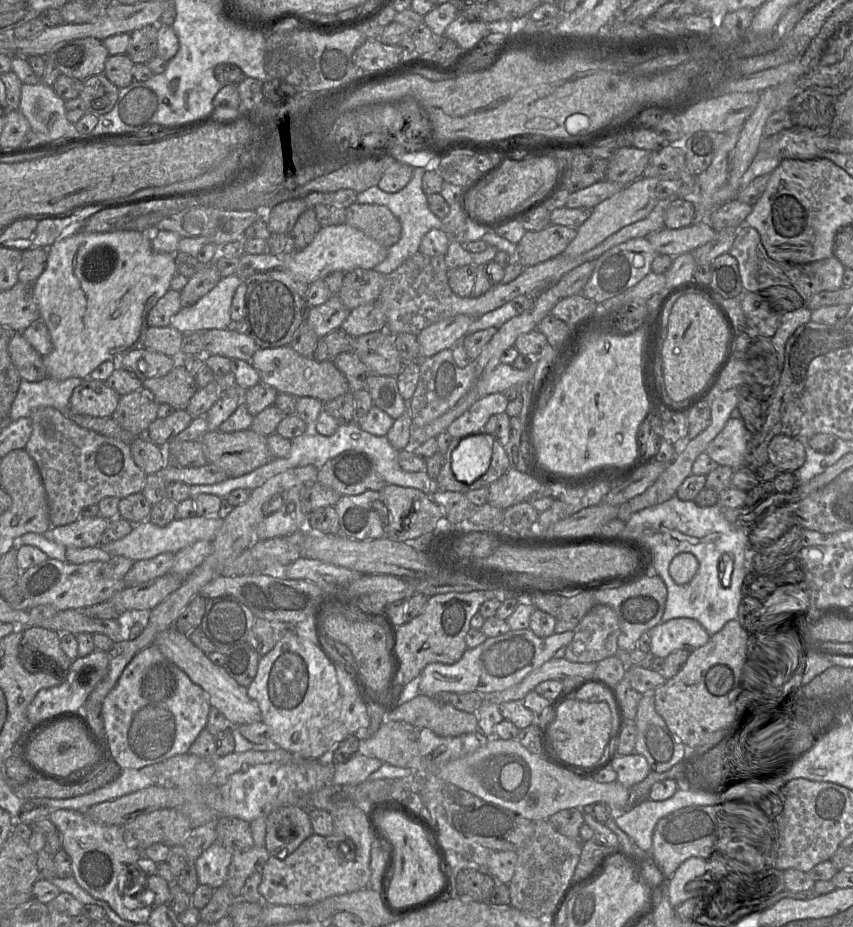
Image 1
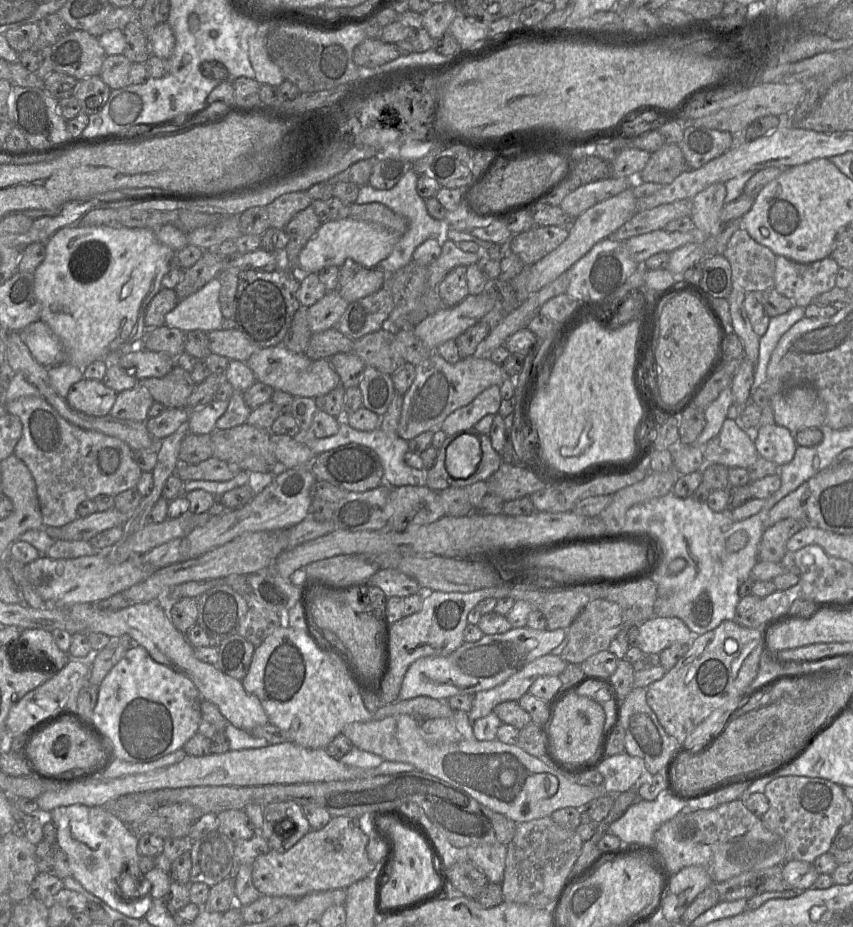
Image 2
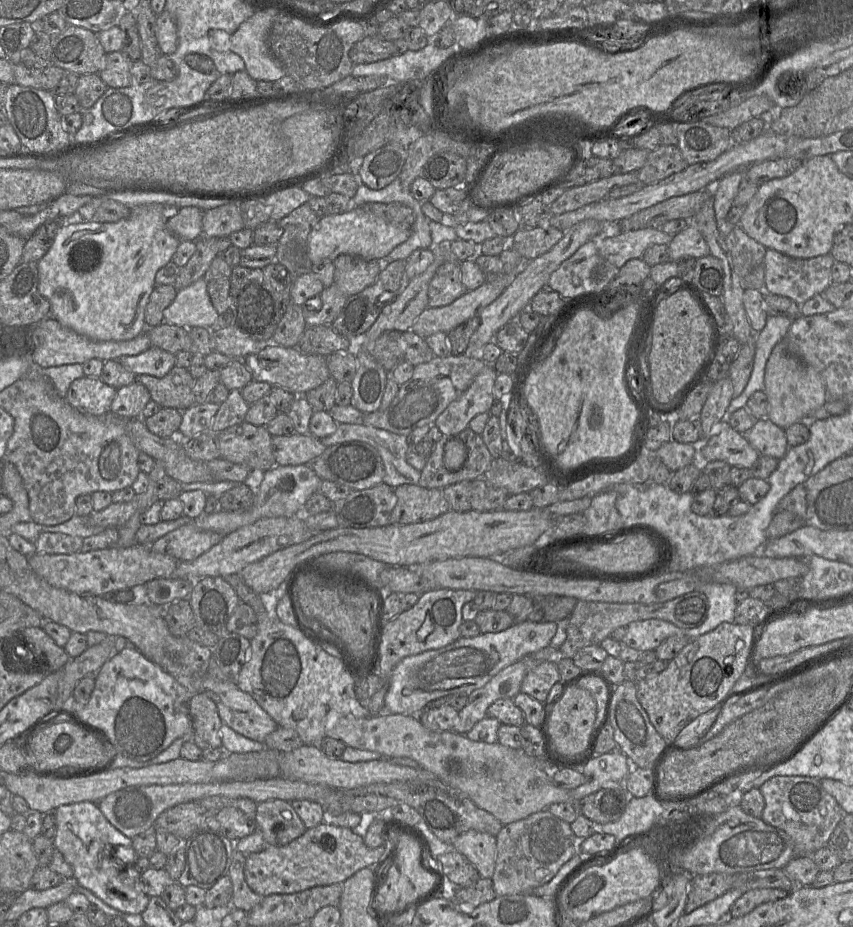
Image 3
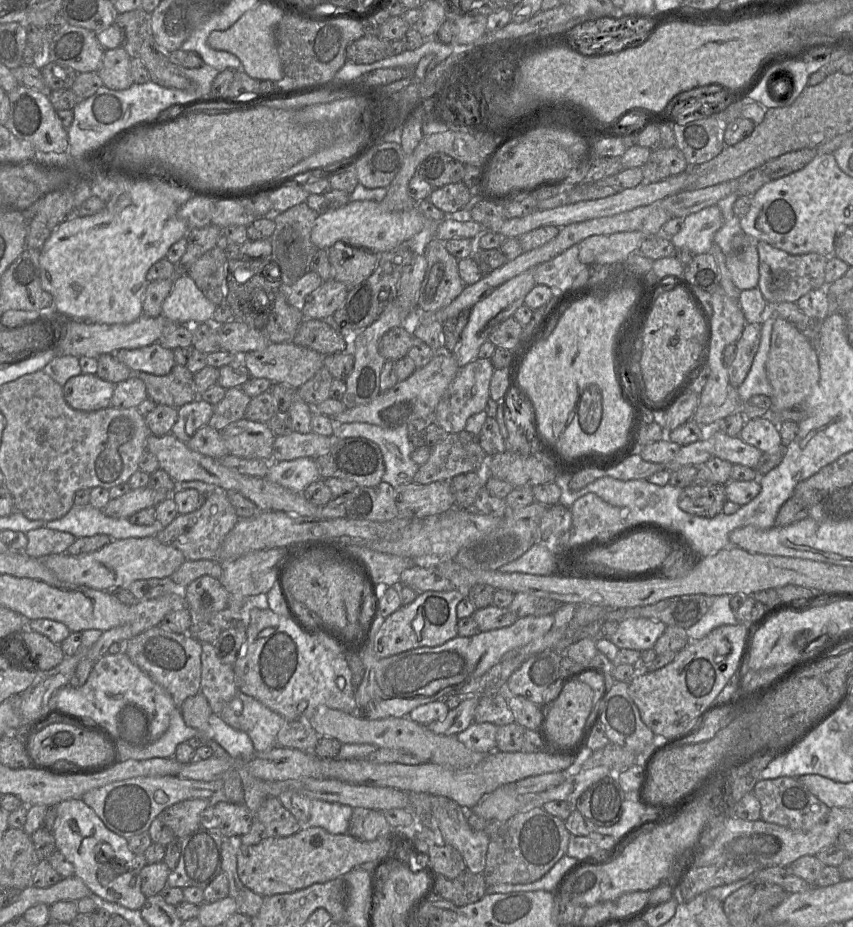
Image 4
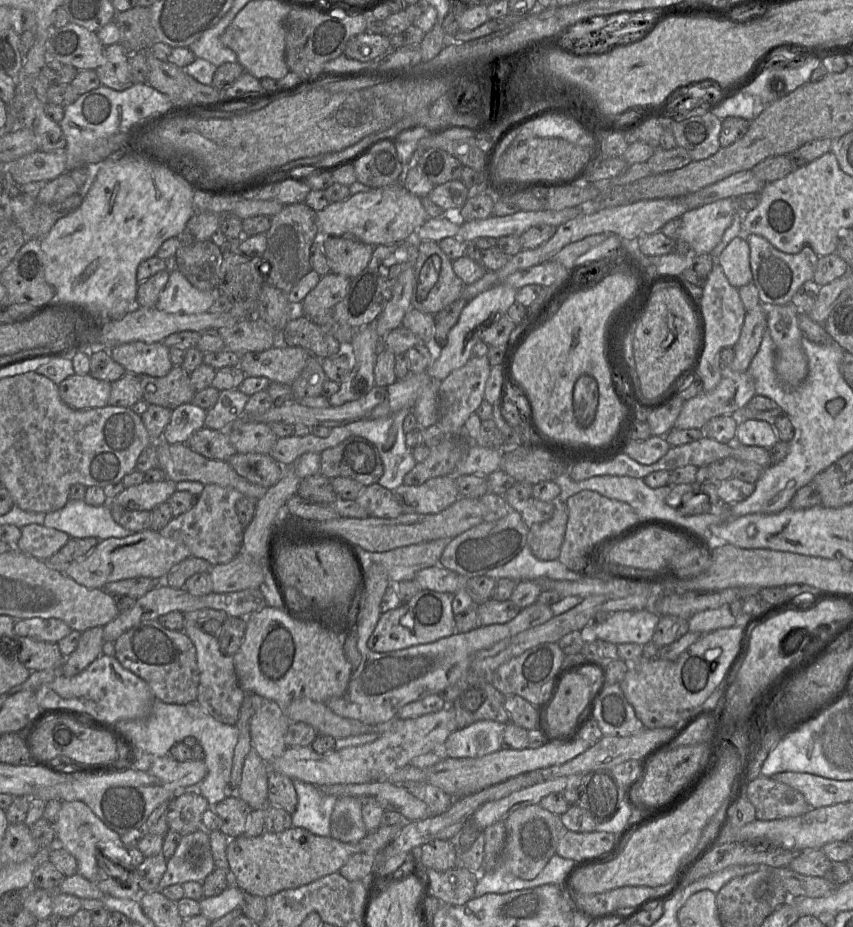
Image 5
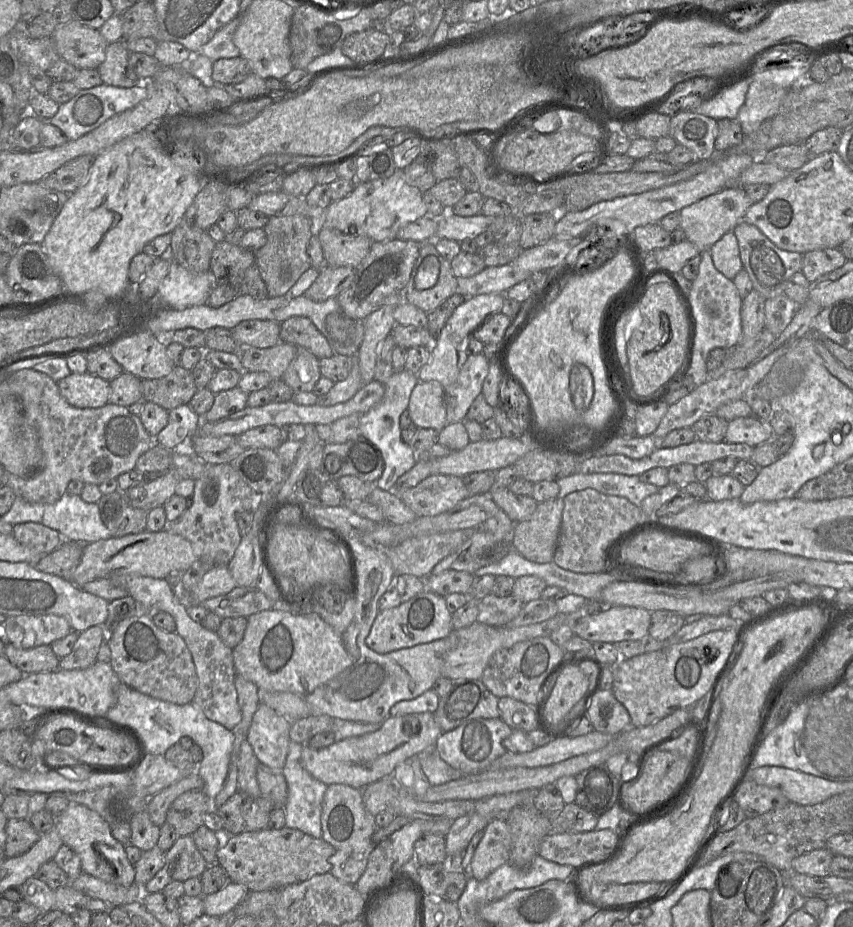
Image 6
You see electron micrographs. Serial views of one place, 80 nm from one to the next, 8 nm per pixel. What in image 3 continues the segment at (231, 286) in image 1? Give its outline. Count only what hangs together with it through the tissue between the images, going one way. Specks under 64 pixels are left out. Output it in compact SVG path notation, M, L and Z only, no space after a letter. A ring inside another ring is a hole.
M203 278L177 291L174 301L163 311L165 323L186 329L193 327L211 329L218 315Z

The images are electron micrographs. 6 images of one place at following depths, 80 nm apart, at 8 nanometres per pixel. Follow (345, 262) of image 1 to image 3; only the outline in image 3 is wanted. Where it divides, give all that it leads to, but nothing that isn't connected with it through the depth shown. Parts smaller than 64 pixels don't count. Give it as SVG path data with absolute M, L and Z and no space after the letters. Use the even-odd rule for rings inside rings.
M352 205L343 213L319 218L308 236L308 255L312 263L327 259L334 261L341 254L358 256L365 260L384 261L387 255L410 235L410 229L396 227L364 207Z

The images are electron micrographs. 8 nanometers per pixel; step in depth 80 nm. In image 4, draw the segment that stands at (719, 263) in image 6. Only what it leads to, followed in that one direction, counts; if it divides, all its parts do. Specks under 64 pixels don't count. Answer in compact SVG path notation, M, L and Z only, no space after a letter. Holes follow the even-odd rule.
M756 242L750 243L741 253L729 253L727 267L739 290L757 288L759 282L759 254Z

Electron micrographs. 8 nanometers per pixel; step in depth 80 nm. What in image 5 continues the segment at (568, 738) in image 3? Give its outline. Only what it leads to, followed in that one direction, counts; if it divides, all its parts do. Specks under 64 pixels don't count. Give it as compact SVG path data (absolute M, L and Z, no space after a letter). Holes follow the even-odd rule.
M580 672L564 676L546 710L548 730L558 737L572 736L589 709L590 693L590 681Z

